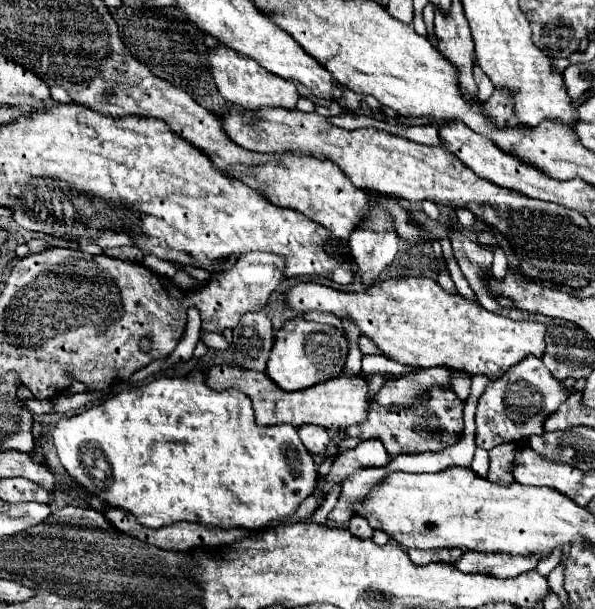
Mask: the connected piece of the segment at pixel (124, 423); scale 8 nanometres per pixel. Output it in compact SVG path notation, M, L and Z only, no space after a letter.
M201 368L201 378L197 378L197 376L187 376L187 378L159 376L159 378L151 380L151 384L123 390L123 392L115 394L113 398L107 398L91 408L85 408L81 414L65 416L53 428L53 442L59 452L59 460L65 466L69 476L73 476L77 482L81 482L89 492L103 498L109 506L135 514L137 520L149 528L161 528L171 522L183 520L183 522L199 522L199 524L217 526L217 528L241 526L247 530L263 530L271 522L283 520L285 516L293 514L293 510L297 510L301 500L305 500L313 492L313 482L317 482L317 470L313 470L315 468L313 458L307 452L307 448L303 446L303 442L297 434L297 428L291 424L289 426L259 426L255 422L255 412L253 412L253 404L251 404L249 396L243 394L241 390L225 390L225 392L211 390L207 386L205 368Z

